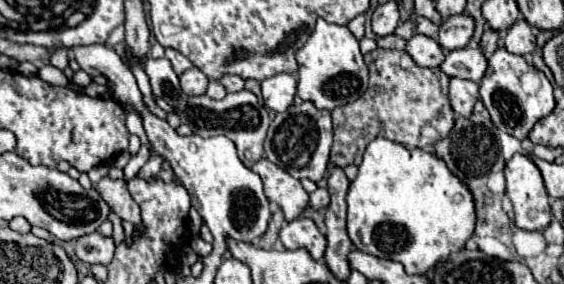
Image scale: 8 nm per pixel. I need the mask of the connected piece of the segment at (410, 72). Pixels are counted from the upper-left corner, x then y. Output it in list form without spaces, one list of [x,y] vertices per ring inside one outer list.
[[[385,48],[365,54],[365,64],[371,76],[367,92],[359,100],[331,112],[335,130],[331,148],[333,166],[359,166],[365,146],[377,136],[423,150],[431,150],[429,146],[449,136],[455,126],[455,114],[449,104],[449,76],[441,68],[421,68],[405,50]]]

